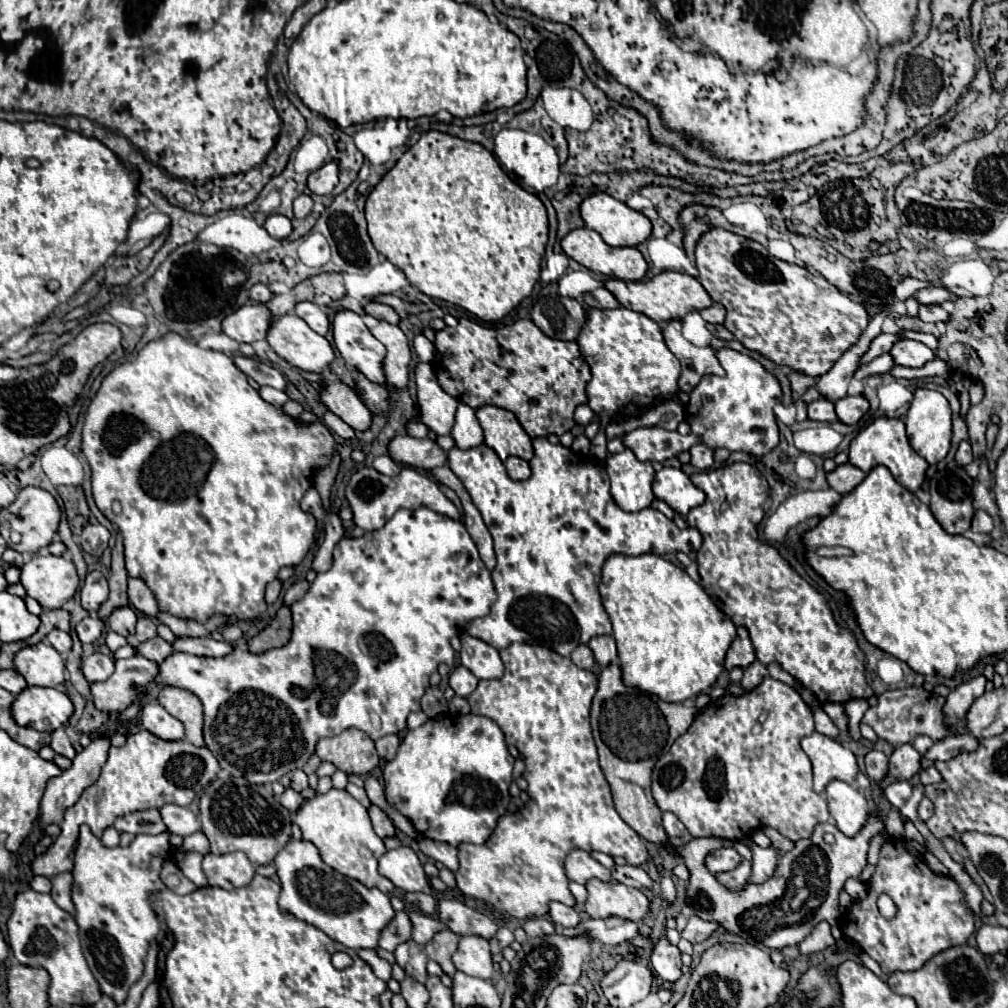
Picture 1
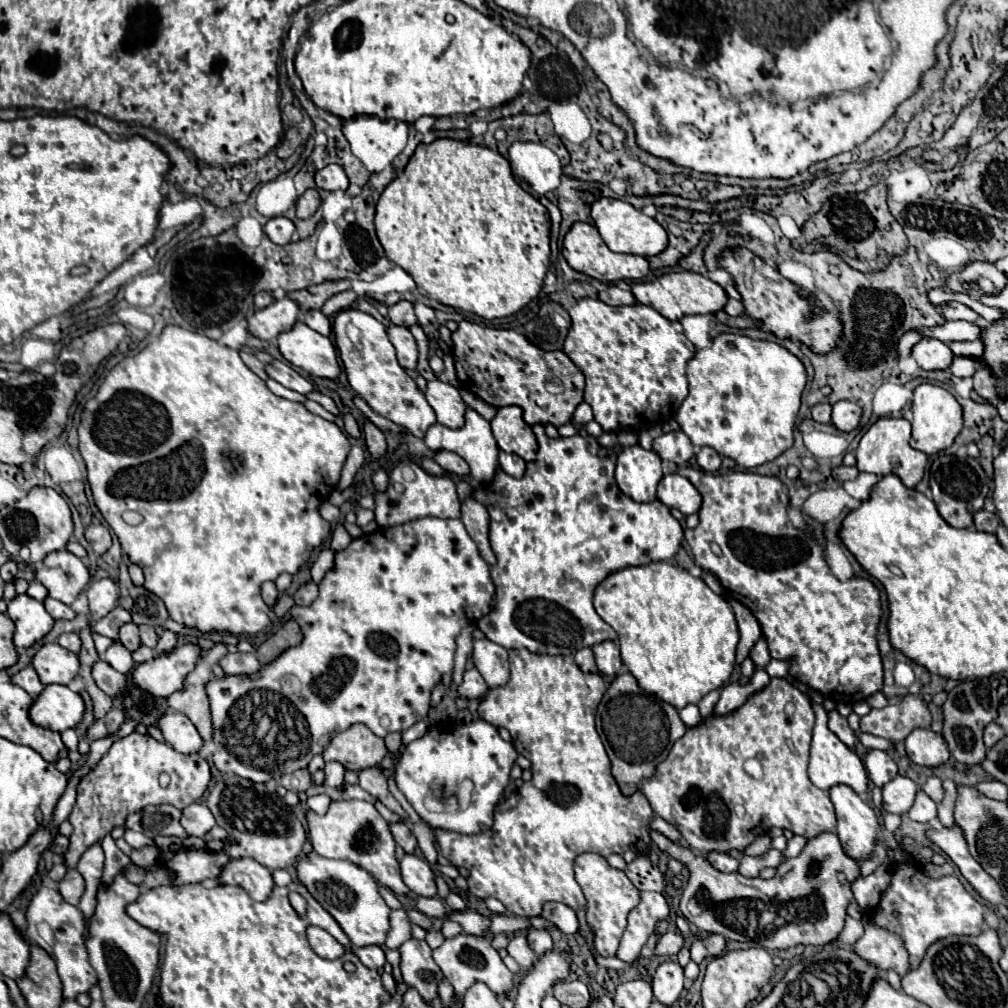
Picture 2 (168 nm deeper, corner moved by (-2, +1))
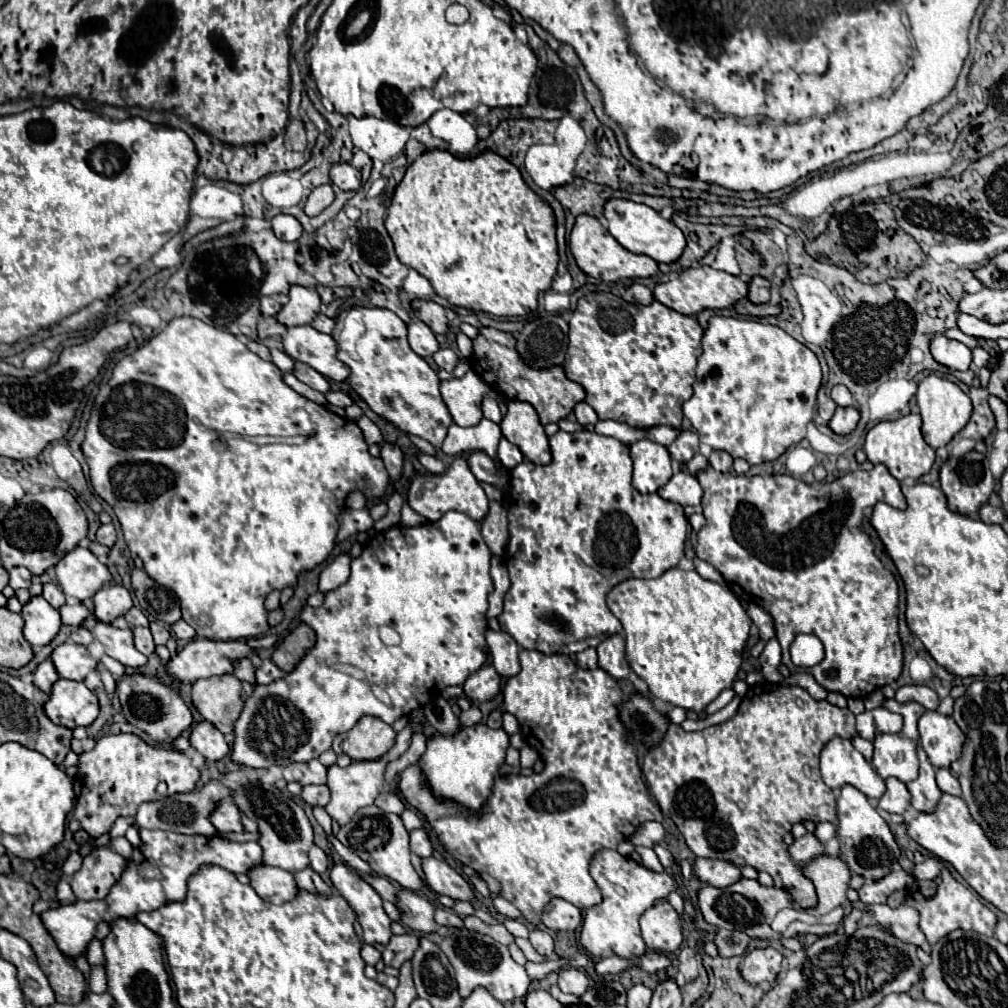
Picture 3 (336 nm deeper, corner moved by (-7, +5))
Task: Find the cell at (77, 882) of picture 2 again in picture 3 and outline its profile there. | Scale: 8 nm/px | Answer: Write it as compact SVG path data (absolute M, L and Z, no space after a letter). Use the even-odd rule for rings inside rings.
M95 848L83 858L83 866L71 878L77 900L101 900L121 878L127 860L111 848Z

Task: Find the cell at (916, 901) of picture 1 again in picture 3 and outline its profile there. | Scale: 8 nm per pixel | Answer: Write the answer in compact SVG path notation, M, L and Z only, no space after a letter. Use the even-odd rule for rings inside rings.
M943 870L941 888L937 890L937 894L933 898L927 900L919 892L909 892L905 902L919 910L919 914L921 914L921 930L927 936L929 944L935 944L941 936L947 936L953 930L971 930L971 932L979 932L979 934L985 934L985 936L993 936L995 934L995 926L997 926L995 912L991 912L977 898L977 894L973 890L969 890L961 882L957 882L949 874L949 870Z

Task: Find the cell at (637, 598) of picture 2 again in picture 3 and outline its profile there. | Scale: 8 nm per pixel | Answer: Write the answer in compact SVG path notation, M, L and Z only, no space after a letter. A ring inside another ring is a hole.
M671 568L653 580L629 578L617 584L607 594L607 606L623 624L625 658L629 666L639 678L645 680L653 696L699 714L725 688L733 686L733 680L741 668L741 652L749 638L751 618L739 598L725 584L703 580L695 570L685 572L681 568Z

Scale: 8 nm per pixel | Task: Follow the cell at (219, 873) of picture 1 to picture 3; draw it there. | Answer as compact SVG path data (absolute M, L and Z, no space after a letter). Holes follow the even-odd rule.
M261 864L249 870L249 878L251 878L251 886L255 888L255 892L271 904L291 902L299 894L299 886L293 874L281 868Z

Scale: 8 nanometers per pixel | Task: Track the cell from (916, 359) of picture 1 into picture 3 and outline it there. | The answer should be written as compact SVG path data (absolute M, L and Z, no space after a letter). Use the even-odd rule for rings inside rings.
M943 334L933 338L931 354L939 364L958 371L969 370L971 358L973 358L971 350L965 344L957 342L957 340L951 340L951 338L943 336Z

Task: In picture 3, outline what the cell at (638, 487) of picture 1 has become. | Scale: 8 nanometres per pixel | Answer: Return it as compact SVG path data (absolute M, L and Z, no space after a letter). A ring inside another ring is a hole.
M639 440L631 448L633 460L633 486L641 492L657 492L673 476L669 450L653 440Z

